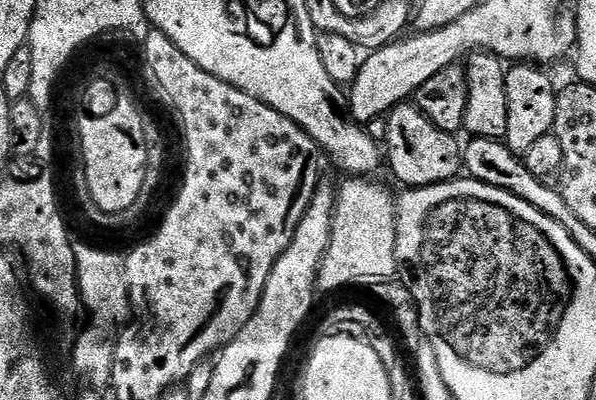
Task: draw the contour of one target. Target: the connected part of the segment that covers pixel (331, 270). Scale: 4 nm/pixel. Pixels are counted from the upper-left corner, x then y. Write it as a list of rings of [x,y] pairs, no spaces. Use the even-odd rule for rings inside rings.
[[[347,177],[344,178],[344,183],[341,182],[337,187],[337,196],[335,199],[335,224],[333,225],[333,237],[329,249],[323,258],[323,264],[319,270],[319,281],[317,284],[318,290],[323,291],[339,291],[342,287],[351,287],[354,283],[363,283],[366,279],[373,279],[372,281],[386,281],[394,280],[399,271],[399,262],[397,261],[397,221],[395,220],[395,205],[397,202],[396,196],[390,195],[385,188],[379,183],[370,183],[372,180],[367,177]]]

